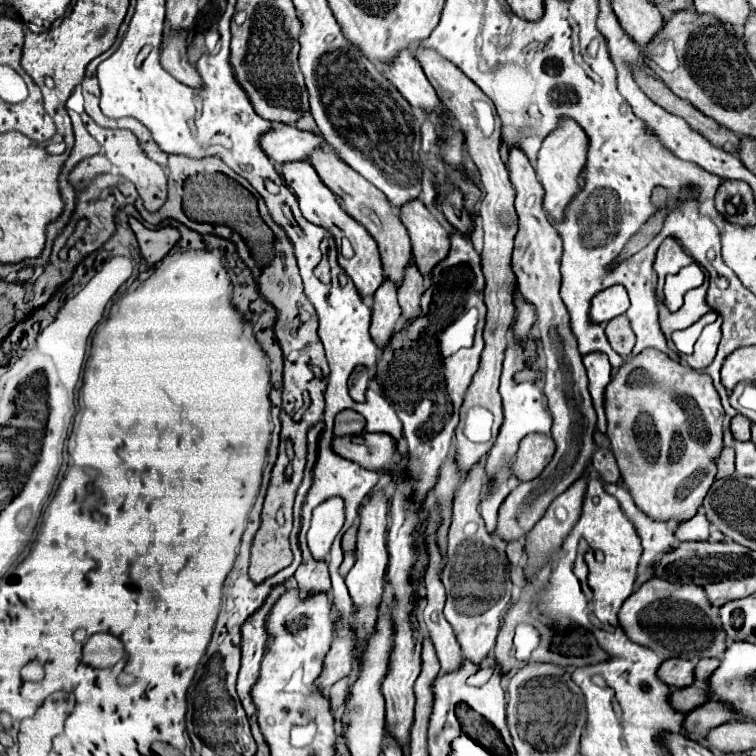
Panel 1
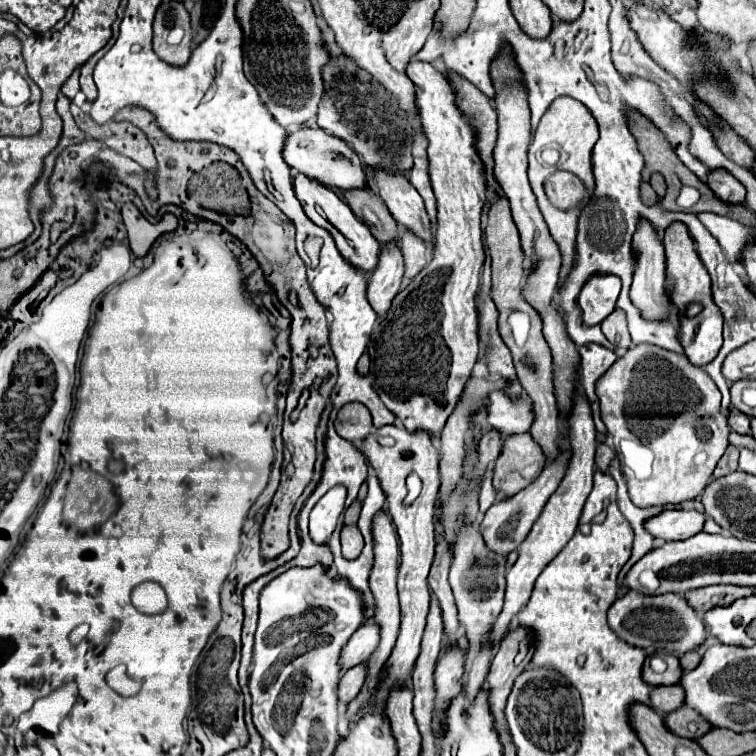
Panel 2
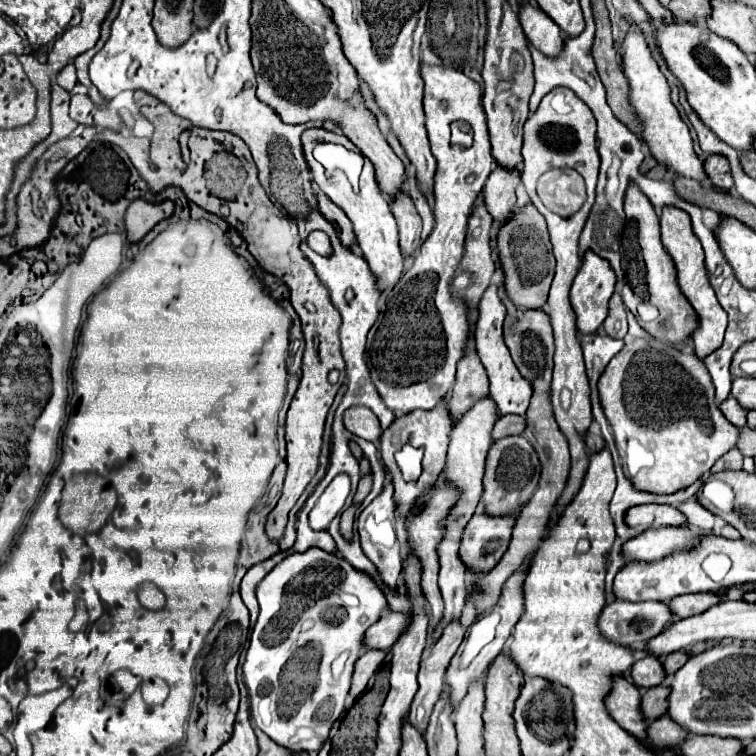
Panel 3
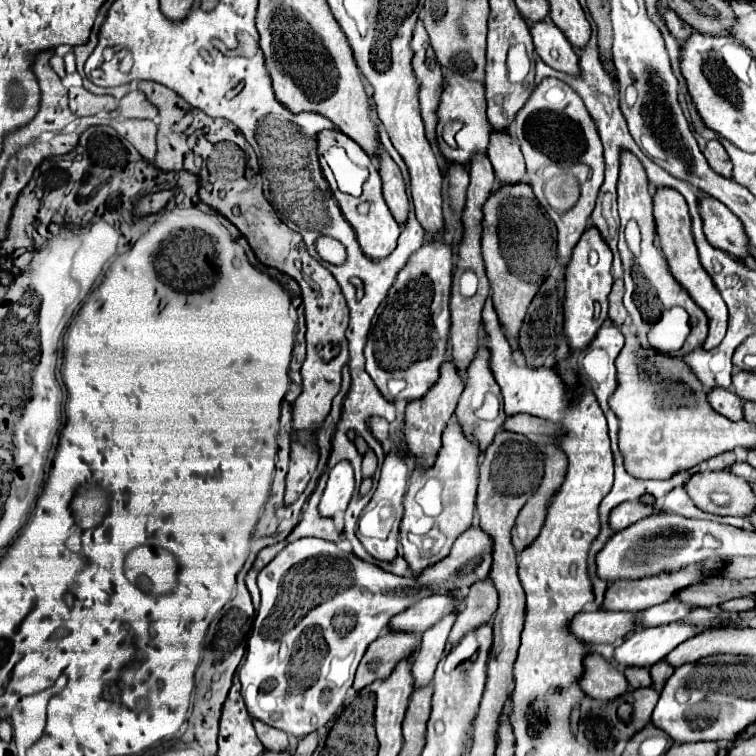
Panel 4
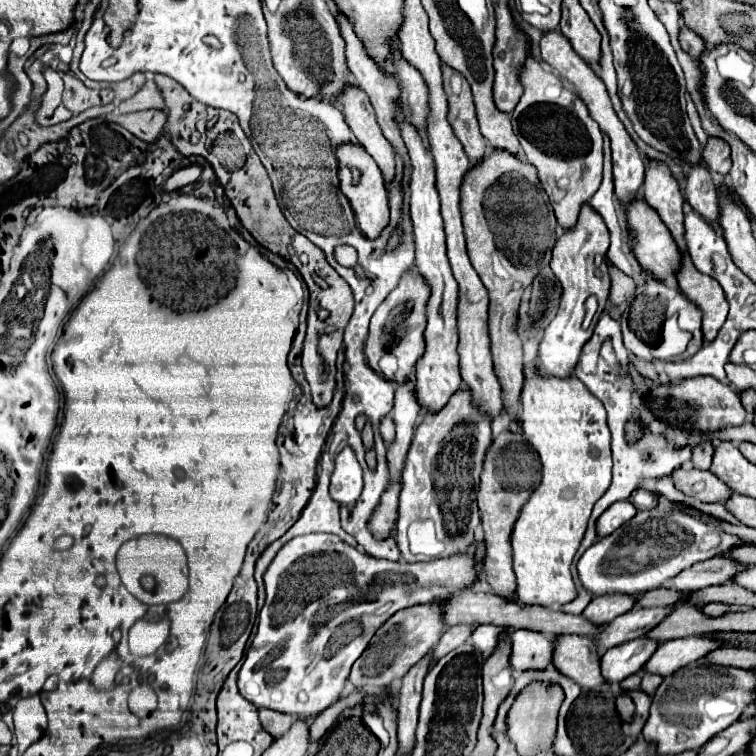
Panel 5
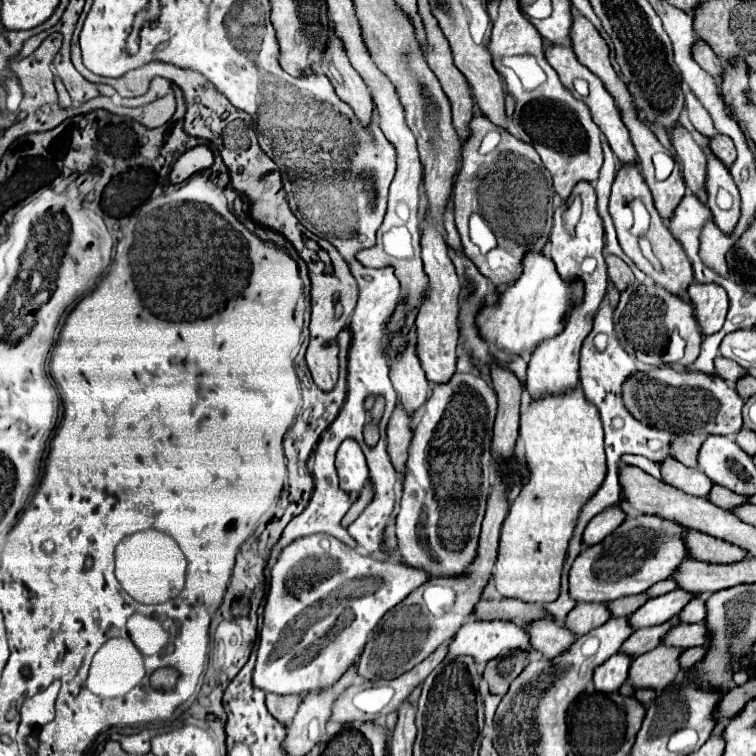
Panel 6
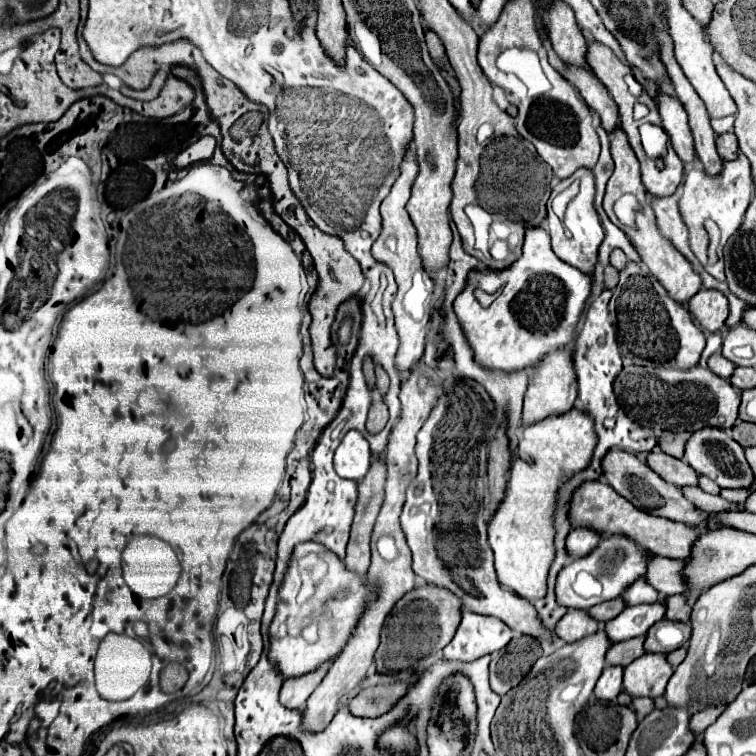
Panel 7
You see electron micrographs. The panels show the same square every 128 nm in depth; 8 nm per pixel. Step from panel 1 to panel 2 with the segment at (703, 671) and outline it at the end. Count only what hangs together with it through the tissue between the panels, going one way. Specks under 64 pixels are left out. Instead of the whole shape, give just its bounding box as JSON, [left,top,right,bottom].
[680,652,700,672]

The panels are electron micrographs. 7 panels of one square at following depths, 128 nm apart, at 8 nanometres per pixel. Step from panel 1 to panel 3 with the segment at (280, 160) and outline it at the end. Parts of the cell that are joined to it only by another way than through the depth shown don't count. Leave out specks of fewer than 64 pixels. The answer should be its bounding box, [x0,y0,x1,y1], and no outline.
[302,128,404,290]

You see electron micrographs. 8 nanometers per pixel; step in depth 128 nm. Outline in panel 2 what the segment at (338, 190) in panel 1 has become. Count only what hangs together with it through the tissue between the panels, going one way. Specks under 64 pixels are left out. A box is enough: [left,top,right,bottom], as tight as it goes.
[344,188,396,242]

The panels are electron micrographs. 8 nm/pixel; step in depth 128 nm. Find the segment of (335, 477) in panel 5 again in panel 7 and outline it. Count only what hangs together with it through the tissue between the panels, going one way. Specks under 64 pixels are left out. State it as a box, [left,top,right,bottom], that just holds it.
[334,430,370,482]

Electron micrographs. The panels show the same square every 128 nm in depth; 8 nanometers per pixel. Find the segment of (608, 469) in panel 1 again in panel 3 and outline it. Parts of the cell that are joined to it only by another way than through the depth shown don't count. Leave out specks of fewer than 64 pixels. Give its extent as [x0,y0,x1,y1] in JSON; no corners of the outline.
[584,422,604,452]

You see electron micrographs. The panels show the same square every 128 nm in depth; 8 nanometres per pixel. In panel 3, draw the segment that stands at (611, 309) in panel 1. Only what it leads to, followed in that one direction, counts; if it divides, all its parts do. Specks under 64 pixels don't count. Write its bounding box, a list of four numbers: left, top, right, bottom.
[570,250,616,334]

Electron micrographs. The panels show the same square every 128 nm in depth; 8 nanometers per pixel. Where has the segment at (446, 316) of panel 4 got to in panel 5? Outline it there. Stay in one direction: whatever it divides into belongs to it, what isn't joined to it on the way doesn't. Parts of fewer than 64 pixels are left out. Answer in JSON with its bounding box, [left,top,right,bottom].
[366,270,428,382]

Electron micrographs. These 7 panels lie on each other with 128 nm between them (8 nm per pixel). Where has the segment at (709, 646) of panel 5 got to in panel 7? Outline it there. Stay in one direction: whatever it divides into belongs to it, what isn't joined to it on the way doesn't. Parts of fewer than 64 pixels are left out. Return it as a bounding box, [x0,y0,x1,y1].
[624,654,674,698]

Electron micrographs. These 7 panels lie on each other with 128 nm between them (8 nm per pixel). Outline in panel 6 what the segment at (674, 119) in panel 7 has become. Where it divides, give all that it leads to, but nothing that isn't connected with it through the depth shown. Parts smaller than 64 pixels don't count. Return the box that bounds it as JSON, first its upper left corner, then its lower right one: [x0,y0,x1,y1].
[670,124,706,194]

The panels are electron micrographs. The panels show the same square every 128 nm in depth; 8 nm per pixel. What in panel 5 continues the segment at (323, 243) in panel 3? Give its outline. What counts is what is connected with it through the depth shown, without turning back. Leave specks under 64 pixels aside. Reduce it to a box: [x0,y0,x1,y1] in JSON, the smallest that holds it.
[336,246,358,266]

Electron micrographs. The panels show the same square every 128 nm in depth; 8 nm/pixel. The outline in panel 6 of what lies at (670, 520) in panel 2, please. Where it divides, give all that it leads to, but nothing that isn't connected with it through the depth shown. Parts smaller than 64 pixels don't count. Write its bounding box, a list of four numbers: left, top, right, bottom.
[582,506,626,546]

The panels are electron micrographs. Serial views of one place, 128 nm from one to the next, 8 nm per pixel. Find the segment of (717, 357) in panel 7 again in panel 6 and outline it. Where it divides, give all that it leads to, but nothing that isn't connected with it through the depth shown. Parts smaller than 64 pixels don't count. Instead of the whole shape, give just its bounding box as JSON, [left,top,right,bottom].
[714,356,746,384]

